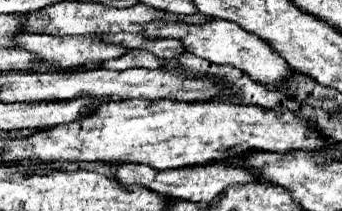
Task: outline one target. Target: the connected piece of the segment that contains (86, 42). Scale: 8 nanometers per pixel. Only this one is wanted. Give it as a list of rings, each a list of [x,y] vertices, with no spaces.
[[[20,33],[16,37],[18,47],[34,51],[40,59],[56,63],[60,67],[78,67],[86,61],[106,61],[128,53],[124,45],[104,43],[98,35],[78,35],[78,37],[54,37],[38,33]]]

